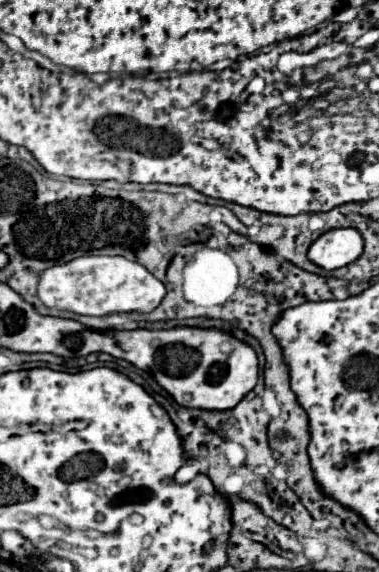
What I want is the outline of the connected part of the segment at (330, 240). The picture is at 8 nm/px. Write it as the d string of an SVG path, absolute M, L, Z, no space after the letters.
M335 228L321 234L309 248L309 260L325 270L355 262L363 252L361 234L355 228Z

